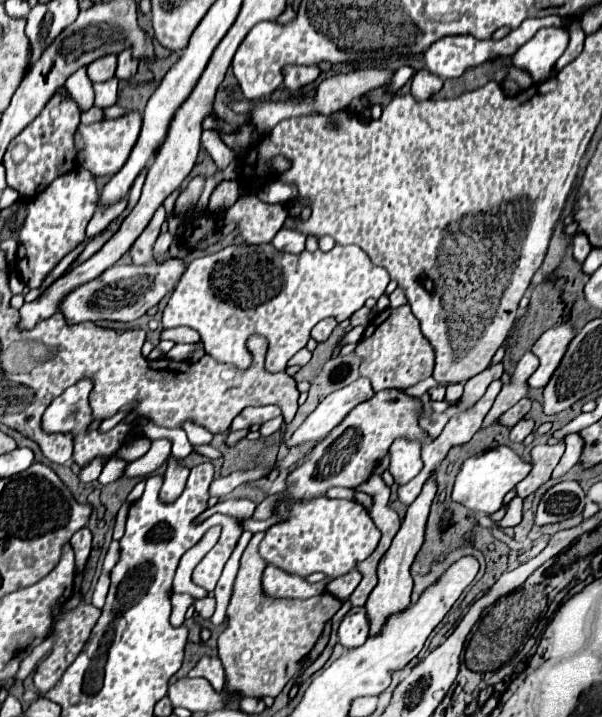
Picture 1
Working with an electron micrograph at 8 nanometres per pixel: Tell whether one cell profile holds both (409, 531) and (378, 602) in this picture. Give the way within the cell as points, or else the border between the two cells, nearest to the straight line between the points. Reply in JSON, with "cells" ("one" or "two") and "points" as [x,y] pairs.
{"cells":"one","points":[[394,571]]}

